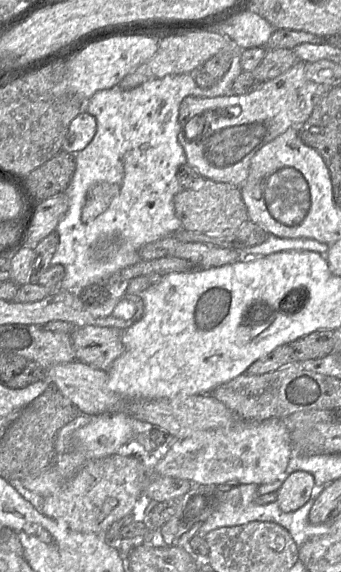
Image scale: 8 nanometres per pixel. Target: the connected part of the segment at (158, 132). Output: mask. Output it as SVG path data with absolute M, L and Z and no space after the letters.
M235 55L227 73L209 88L199 87L190 74L178 74L147 81L131 90L123 90L117 85L87 99L84 113L95 117L97 128L91 142L74 154L76 169L65 190L68 210L56 227L59 244L51 260L51 265L64 267L65 275L51 292L68 291L79 296L86 286L107 282L113 274L139 262L139 251L143 246L183 230L174 209L174 197L181 191L177 171L187 163L178 141L180 104L189 96L232 95L234 80L242 71L240 55Z

